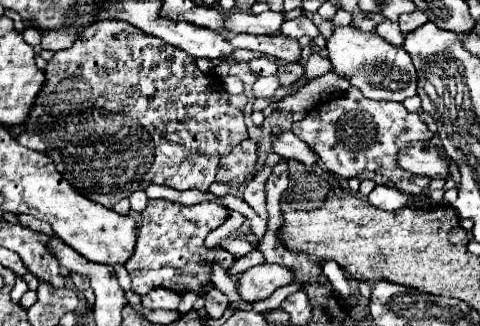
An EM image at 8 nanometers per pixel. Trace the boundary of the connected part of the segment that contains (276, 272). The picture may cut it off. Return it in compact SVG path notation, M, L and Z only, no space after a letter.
M262 263L240 273L238 293L244 301L254 303L268 299L278 287L284 287L288 283L292 283L292 271L288 271L288 267L280 267L276 263Z

